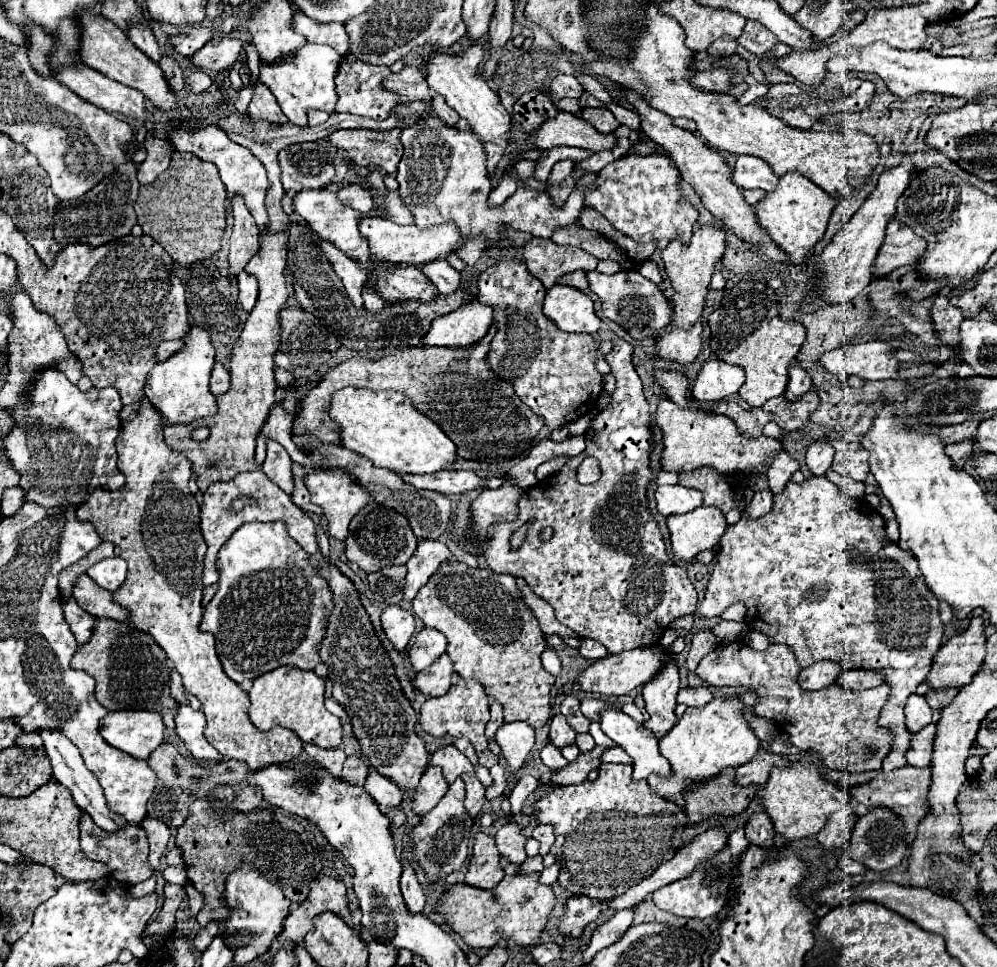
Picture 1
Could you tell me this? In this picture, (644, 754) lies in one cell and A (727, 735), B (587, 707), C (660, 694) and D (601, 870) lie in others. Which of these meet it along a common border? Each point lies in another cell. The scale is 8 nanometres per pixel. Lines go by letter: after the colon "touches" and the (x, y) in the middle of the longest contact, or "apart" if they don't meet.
A: touches (667, 761)
B: touches (602, 711)
C: touches (651, 731)
D: touches (632, 779)

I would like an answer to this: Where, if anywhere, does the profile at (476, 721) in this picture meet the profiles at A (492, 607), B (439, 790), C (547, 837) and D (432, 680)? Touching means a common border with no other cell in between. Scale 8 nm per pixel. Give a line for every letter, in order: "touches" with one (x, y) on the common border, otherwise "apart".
A: touches (481, 685)
B: apart
C: apart
D: touches (440, 695)

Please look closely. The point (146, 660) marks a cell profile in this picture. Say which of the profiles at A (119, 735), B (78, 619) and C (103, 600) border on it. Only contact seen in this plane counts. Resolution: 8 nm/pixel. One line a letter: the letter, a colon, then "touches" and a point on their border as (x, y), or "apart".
A: touches (136, 710)
B: touches (91, 633)
C: touches (113, 619)

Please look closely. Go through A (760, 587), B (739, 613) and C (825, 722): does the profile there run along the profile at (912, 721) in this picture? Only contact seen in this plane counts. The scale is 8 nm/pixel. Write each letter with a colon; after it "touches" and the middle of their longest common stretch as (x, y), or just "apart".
A: touches (904, 713)
B: apart
C: apart

